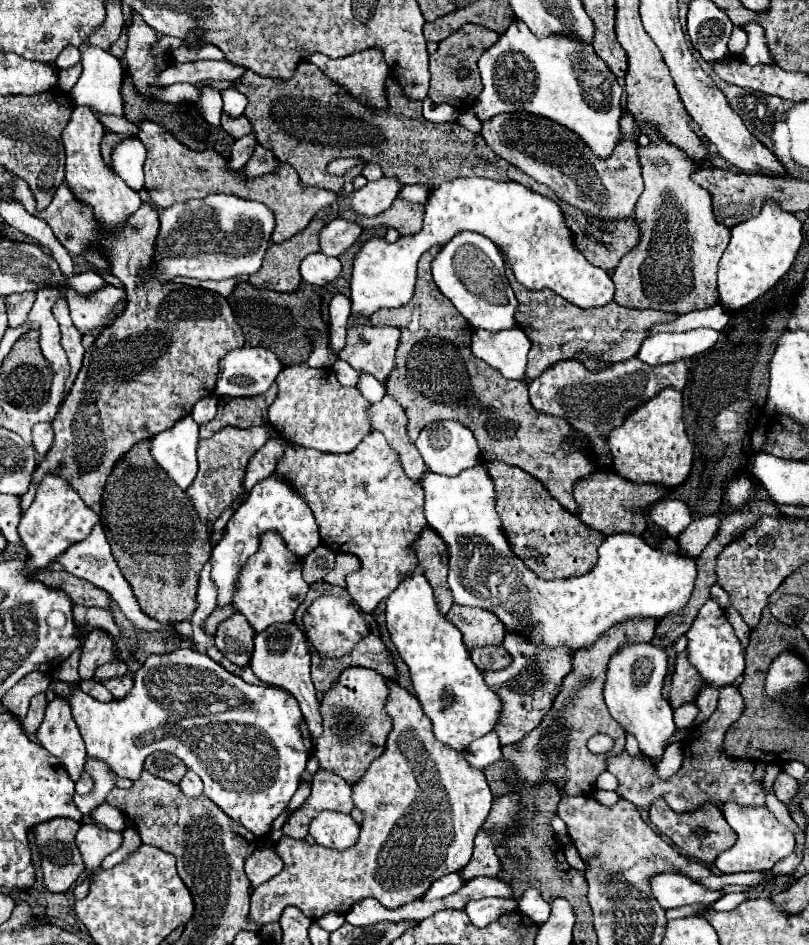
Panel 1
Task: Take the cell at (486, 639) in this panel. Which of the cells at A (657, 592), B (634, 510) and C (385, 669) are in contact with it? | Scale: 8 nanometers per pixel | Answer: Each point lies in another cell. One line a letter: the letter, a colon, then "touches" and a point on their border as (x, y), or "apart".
A: touches (485, 610)
B: apart
C: apart

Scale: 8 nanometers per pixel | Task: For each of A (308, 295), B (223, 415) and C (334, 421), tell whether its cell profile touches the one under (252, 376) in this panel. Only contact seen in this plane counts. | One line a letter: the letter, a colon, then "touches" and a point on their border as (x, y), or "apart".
A: touches (269, 350)
B: touches (248, 396)
C: touches (278, 374)

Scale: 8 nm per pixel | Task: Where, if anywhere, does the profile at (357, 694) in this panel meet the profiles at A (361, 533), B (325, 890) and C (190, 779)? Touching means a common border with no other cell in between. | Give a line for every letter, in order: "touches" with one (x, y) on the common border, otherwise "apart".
A: apart
B: touches (388, 732)
C: apart

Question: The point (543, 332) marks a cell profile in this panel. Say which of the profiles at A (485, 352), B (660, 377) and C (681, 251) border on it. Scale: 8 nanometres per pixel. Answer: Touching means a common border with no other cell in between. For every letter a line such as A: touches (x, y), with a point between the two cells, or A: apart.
A: touches (529, 351)
B: touches (549, 366)
C: touches (645, 308)

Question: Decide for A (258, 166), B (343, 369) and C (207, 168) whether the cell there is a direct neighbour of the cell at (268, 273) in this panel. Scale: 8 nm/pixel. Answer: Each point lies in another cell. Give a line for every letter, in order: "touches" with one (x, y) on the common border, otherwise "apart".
A: apart
B: apart
C: touches (297, 233)

